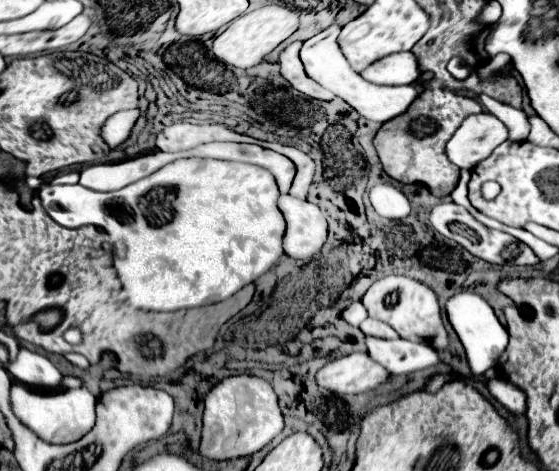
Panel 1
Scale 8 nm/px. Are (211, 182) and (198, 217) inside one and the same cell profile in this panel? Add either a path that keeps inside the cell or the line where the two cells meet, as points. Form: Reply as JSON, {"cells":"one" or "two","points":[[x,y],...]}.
{"cells":"one","points":[[212,202]]}

